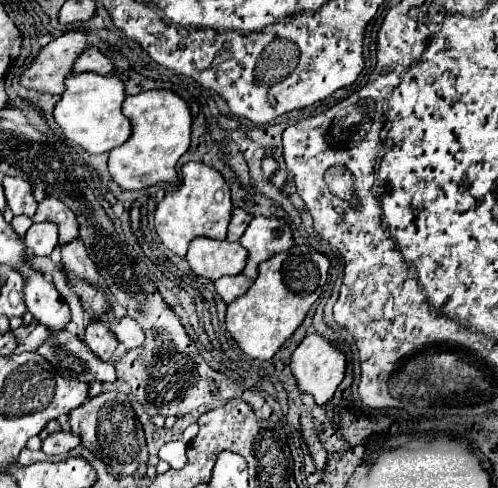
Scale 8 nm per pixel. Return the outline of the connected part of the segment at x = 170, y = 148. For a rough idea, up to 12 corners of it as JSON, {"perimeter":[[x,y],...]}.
{"perimeter":[[168,89],[126,97],[132,135],[110,151],[126,191],[178,183],[192,115]]}

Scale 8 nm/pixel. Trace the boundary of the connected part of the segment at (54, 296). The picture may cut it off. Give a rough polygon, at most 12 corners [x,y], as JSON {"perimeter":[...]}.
{"perimeter":[[40,271],[24,277],[24,303],[50,331],[62,331],[70,309]]}

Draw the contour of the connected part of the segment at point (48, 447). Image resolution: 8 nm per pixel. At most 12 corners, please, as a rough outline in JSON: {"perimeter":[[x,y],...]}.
{"perimeter":[[72,431],[50,433],[42,441],[46,455],[68,453],[80,445]]}

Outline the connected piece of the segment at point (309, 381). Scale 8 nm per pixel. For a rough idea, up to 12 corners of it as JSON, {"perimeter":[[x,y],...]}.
{"perimeter":[[310,331],[292,353],[302,393],[326,405],[346,355]]}

